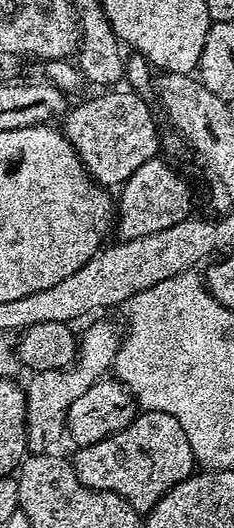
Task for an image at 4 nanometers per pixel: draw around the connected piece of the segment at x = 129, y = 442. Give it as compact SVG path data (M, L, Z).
M156 410L140 413L121 432L74 452L75 475L82 486L113 492L140 512L150 512L174 486L190 478L197 466L181 424Z

